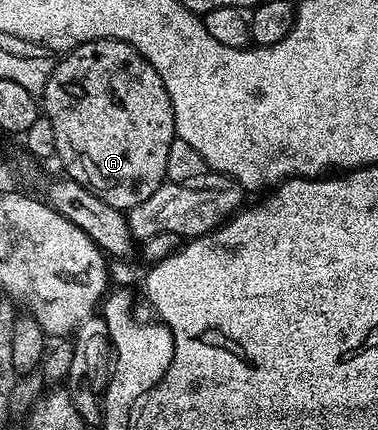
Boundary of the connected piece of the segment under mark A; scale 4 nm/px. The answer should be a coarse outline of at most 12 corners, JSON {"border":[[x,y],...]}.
{"border":[[96,39],[43,92],[64,174],[128,212],[177,134],[159,73]]}

